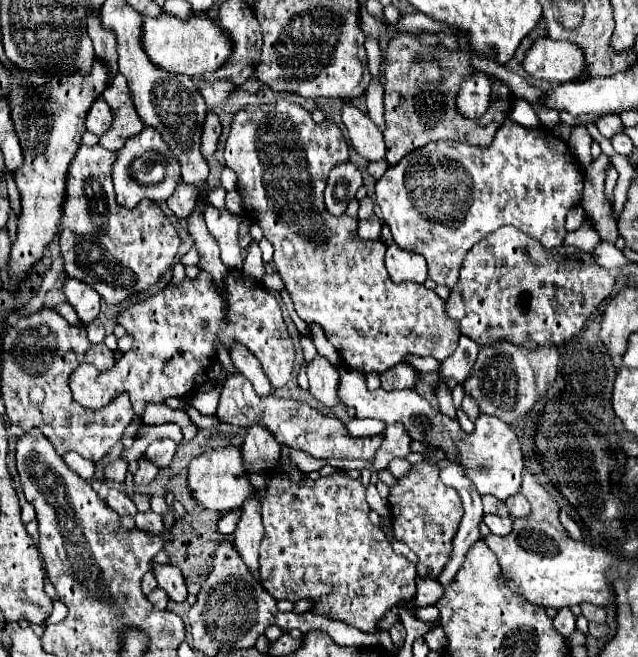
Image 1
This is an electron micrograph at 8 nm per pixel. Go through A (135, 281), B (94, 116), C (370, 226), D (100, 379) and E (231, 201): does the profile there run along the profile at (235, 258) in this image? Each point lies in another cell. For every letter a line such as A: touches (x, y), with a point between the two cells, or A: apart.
A: apart
B: apart
C: apart
D: touches (234, 269)
E: touches (232, 213)

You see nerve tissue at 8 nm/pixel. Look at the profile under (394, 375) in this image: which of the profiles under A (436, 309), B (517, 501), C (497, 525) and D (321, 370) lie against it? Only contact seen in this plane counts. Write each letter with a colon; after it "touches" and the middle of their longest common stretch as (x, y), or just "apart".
A: touches (391, 367)
B: apart
C: apart
D: apart

